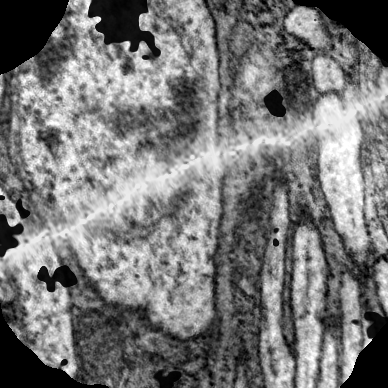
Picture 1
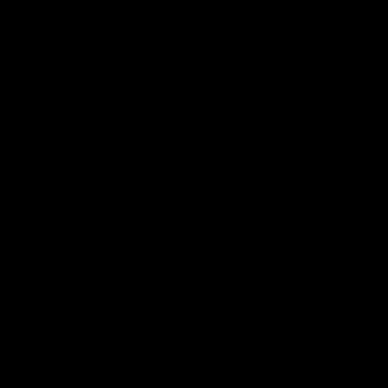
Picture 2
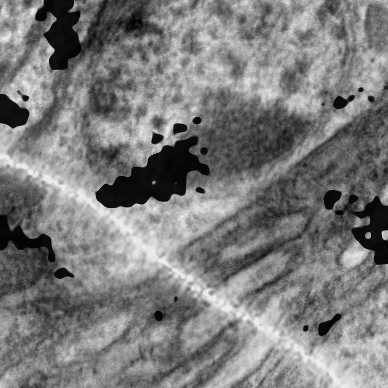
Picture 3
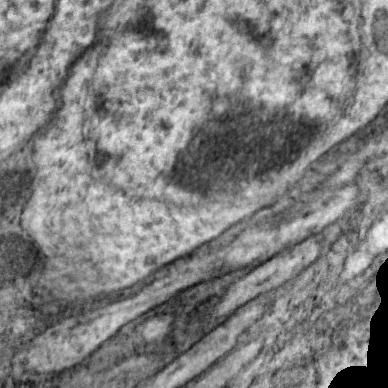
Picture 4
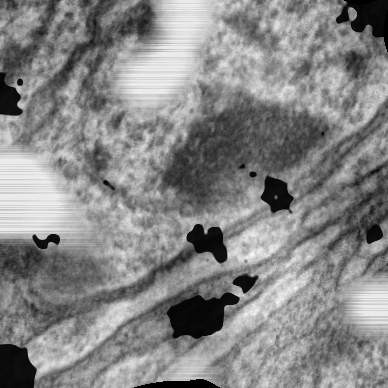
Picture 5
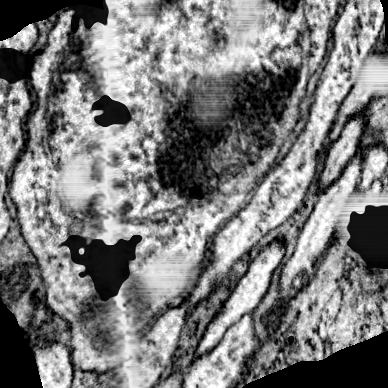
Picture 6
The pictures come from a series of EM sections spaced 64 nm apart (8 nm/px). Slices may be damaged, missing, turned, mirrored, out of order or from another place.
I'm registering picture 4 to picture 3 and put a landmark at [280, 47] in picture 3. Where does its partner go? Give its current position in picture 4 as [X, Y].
[287, 51]

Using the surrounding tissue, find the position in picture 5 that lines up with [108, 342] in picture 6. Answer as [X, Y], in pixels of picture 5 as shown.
[56, 286]

